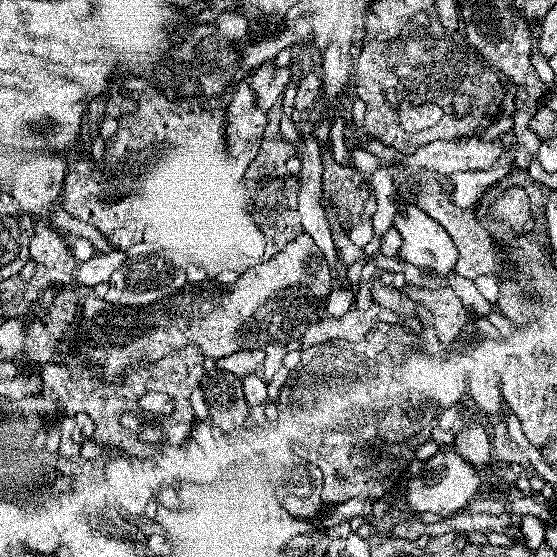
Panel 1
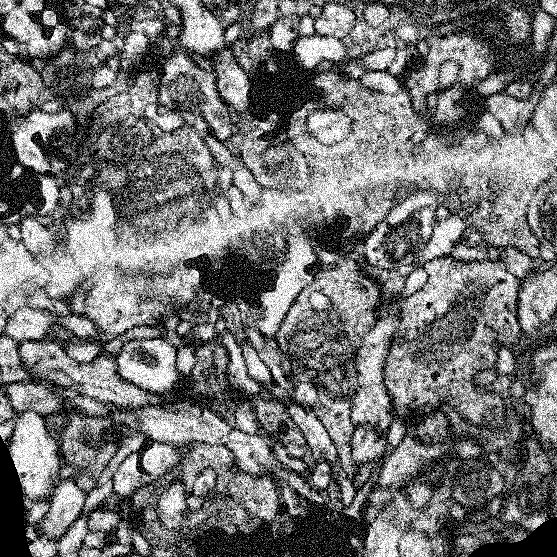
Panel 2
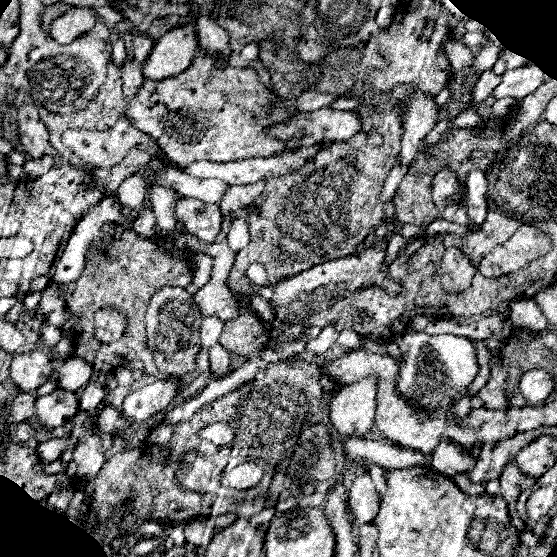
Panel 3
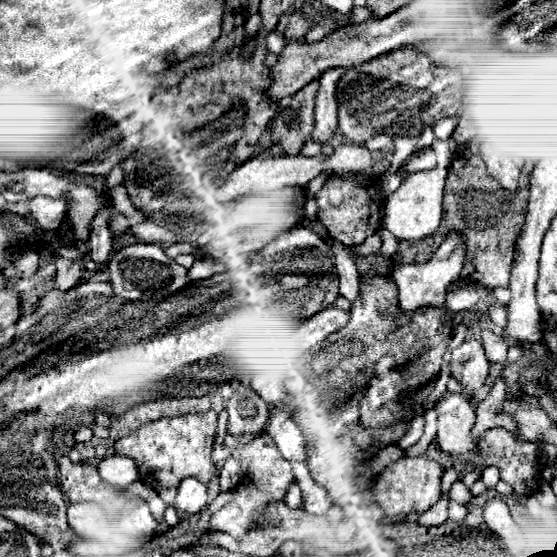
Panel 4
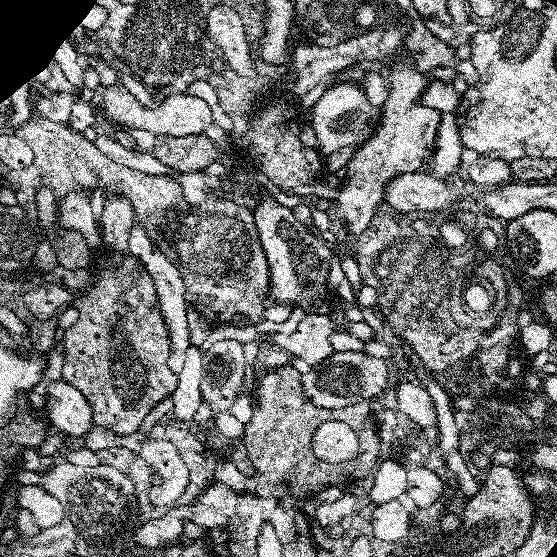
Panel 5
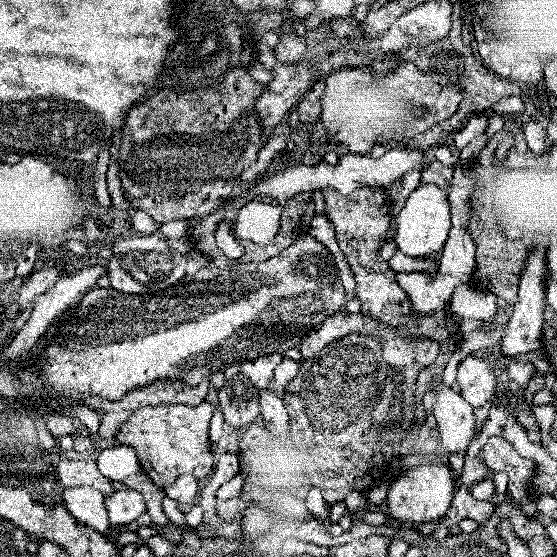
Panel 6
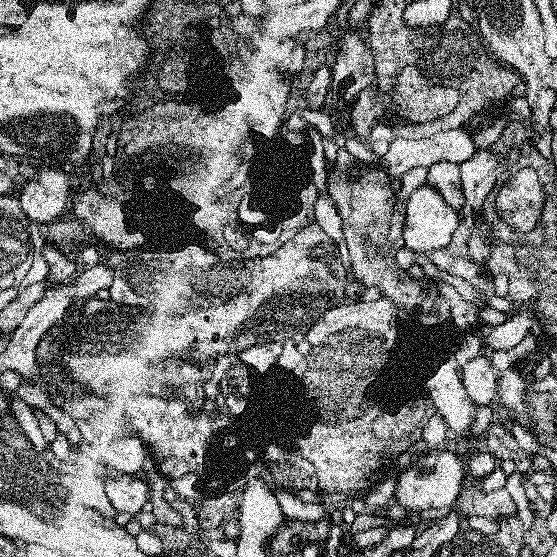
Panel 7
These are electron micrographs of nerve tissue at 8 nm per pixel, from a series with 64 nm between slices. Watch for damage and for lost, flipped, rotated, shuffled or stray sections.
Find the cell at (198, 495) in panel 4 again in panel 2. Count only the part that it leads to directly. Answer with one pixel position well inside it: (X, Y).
(283, 33)

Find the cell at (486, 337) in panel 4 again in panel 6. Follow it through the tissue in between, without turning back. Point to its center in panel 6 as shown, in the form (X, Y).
(521, 372)

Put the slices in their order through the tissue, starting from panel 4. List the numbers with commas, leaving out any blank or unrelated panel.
4, 6, 7, 1, 2, 5, 3

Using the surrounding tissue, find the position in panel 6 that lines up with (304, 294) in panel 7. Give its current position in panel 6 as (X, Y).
(300, 302)

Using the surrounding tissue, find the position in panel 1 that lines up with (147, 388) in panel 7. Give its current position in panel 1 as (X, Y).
(136, 402)

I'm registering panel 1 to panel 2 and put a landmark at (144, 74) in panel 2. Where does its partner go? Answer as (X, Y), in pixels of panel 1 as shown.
(330, 512)

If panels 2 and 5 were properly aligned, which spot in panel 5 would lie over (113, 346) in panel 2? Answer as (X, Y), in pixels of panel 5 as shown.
(371, 111)

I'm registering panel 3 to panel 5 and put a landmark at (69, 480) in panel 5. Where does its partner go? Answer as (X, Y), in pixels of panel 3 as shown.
(95, 54)

